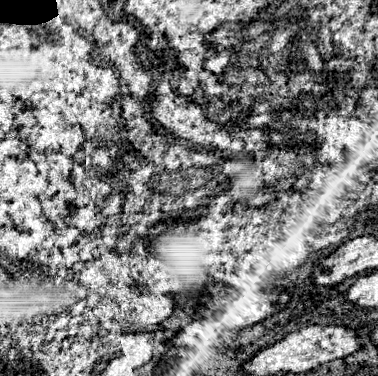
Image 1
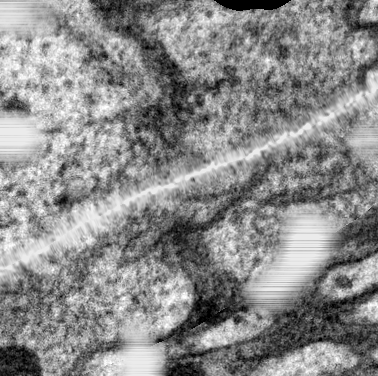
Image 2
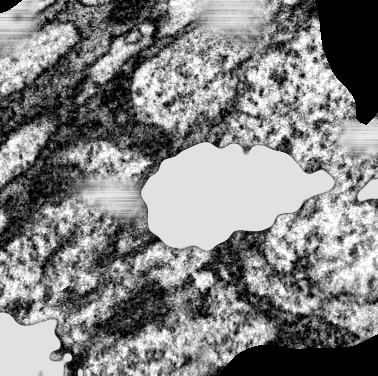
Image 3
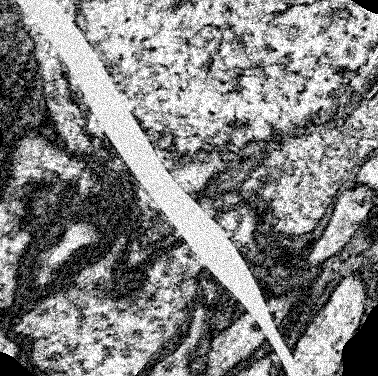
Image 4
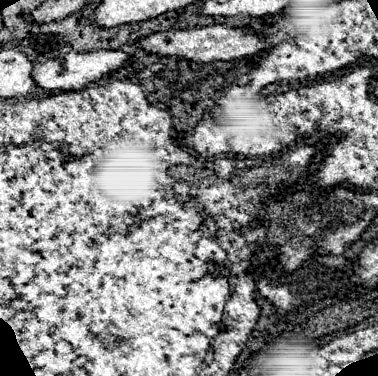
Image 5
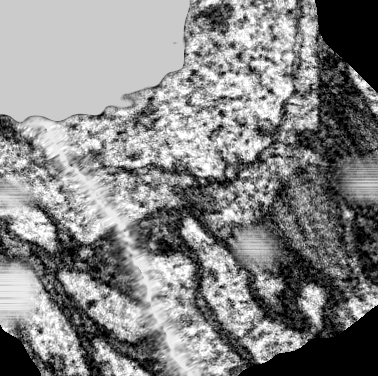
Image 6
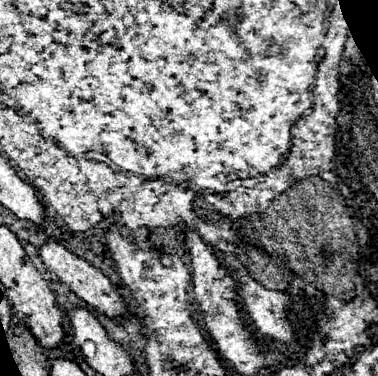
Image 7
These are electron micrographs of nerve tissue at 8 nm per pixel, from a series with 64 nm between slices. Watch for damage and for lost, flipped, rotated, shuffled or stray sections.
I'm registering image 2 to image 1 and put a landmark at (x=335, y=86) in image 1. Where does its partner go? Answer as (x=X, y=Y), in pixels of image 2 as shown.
(x=327, y=99)

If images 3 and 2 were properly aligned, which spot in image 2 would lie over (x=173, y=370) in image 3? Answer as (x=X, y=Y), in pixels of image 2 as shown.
(x=271, y=28)

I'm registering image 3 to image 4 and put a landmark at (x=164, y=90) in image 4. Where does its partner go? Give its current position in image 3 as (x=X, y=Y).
(x=284, y=219)

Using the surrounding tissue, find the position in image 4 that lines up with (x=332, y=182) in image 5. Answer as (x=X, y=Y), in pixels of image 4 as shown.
(x=79, y=286)

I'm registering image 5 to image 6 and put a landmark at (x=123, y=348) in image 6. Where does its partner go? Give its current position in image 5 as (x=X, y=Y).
(x=219, y=26)

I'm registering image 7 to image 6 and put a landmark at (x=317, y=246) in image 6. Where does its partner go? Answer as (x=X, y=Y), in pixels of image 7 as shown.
(x=317, y=260)

